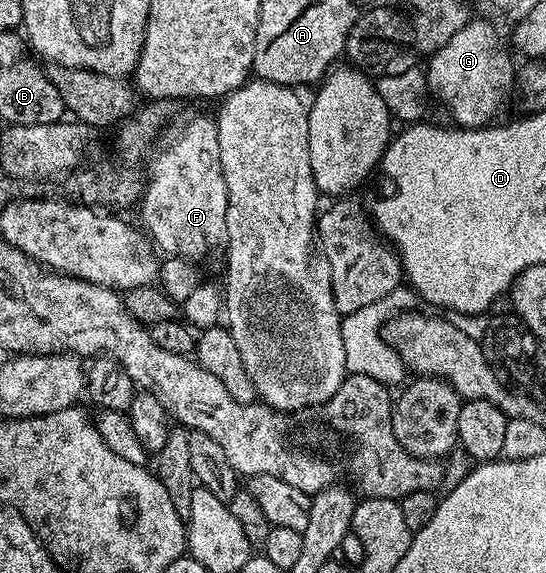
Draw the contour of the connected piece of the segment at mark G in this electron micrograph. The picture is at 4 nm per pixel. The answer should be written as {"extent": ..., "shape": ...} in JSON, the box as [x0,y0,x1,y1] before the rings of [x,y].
{"extent":[427,16,515,128],"shape":[[[480,16],[470,18],[427,61],[427,87],[450,110],[459,127],[478,128],[491,123],[508,96],[508,88],[515,85],[515,63],[512,64],[496,31],[491,21]]]}

